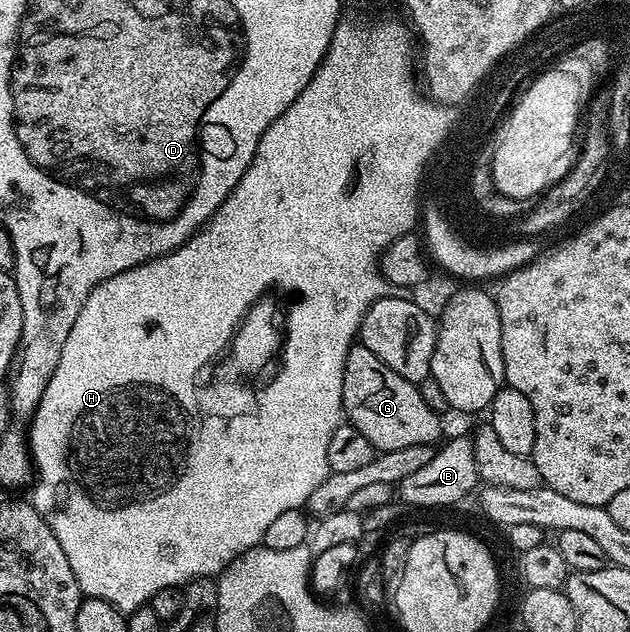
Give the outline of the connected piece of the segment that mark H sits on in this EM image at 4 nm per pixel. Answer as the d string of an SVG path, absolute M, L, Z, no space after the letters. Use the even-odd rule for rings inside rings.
M347 21L337 23L334 37L330 41L324 60L314 73L314 77L310 77L306 89L302 89L302 93L298 93L298 97L289 105L286 113L279 115L270 125L270 129L266 129L266 133L262 133L262 137L258 141L258 149L254 153L246 173L242 173L238 185L234 185L234 189L216 210L216 214L209 217L207 223L178 249L174 249L168 255L161 255L159 259L151 259L148 263L138 265L134 269L126 269L114 277L102 281L88 294L86 305L82 305L82 313L78 313L78 321L74 321L74 329L70 329L70 337L66 337L66 345L62 345L62 357L58 357L58 369L54 369L54 373L46 385L46 393L42 393L42 401L38 401L38 409L32 414L26 427L28 450L32 453L34 464L34 486L31 488L33 491L30 502L36 508L36 512L48 522L54 537L58 537L59 544L62 545L63 552L66 553L67 560L70 562L70 567L74 569L75 580L78 581L83 596L104 600L108 604L114 605L114 609L131 613L140 607L151 604L154 593L158 593L158 589L183 588L194 579L219 576L220 572L225 571L239 555L246 553L252 547L261 546L266 529L282 513L303 508L307 504L310 493L314 493L315 487L322 485L322 481L326 481L326 477L330 473L328 469L330 437L334 437L334 433L340 428L344 414L342 381L346 369L346 353L357 342L360 326L370 305L374 305L374 301L383 299L385 295L389 294L390 285L380 276L378 266L380 254L395 239L412 231L408 223L414 210L415 171L420 163L424 163L423 154L432 152L434 140L440 139L440 135L448 123L448 119L439 109L426 106L424 99L416 99L416 91L410 90L408 60L414 55L414 43L410 38L409 28L403 22L401 23L384 23L381 27L363 27L360 23L347 23ZM271 287L277 287L278 290L285 291L288 295L264 295ZM262 359L268 359L272 363L269 369L262 366Z

